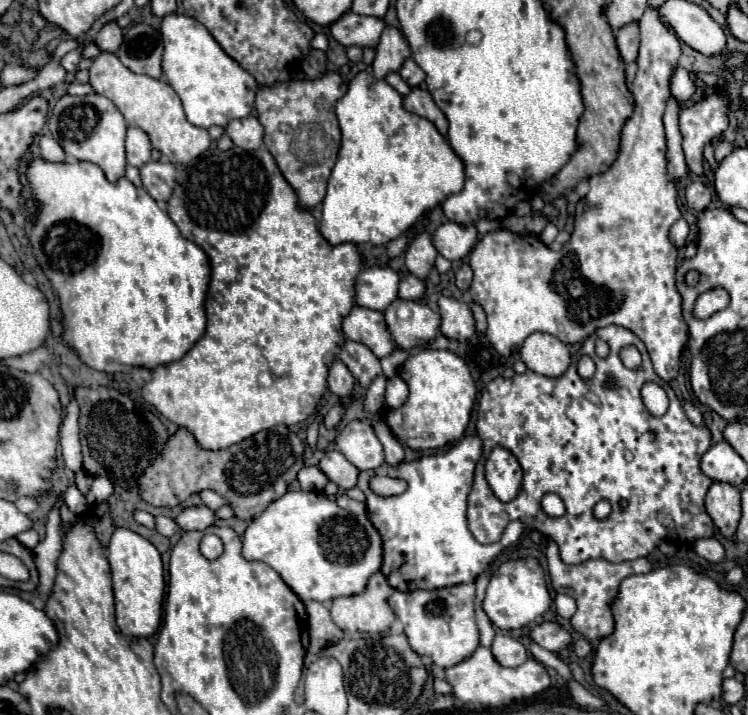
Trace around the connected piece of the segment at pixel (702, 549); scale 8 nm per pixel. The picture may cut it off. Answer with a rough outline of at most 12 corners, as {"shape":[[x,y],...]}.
{"shape":[[716,538],[698,540],[696,554],[708,562],[726,558],[724,546]]}

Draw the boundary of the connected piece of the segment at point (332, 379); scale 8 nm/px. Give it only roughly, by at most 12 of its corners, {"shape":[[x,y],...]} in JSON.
{"shape":[[334,360],[328,368],[328,388],[338,398],[352,392],[354,376]]}

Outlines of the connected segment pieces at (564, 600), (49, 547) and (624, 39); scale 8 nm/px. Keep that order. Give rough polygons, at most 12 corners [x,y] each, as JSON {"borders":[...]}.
{"borders":[[[558,594],[556,604],[558,616],[570,618],[576,612],[574,598]],[[56,498],[46,538],[32,550],[42,600],[48,598],[62,550],[60,506]],[[638,24],[614,32],[624,64],[638,56]]]}

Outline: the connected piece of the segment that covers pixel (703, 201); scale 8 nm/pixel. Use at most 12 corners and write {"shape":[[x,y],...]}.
{"shape":[[694,180],[686,188],[686,204],[702,212],[710,204],[710,190]]}

